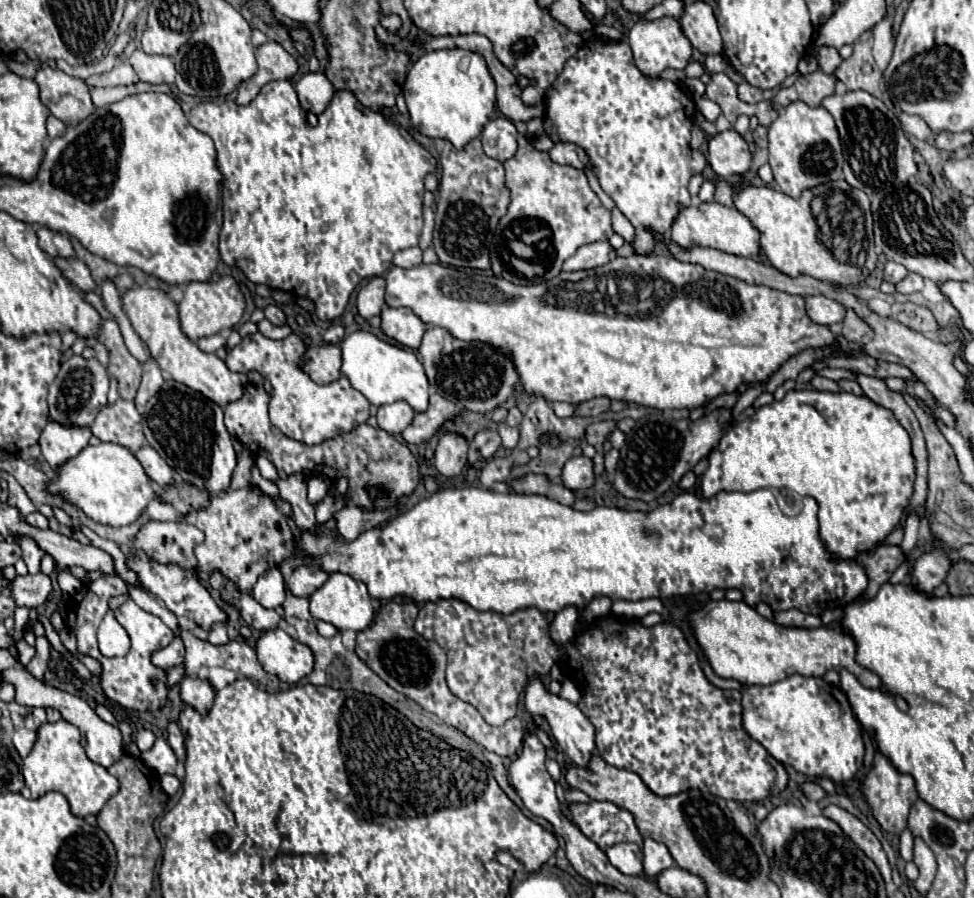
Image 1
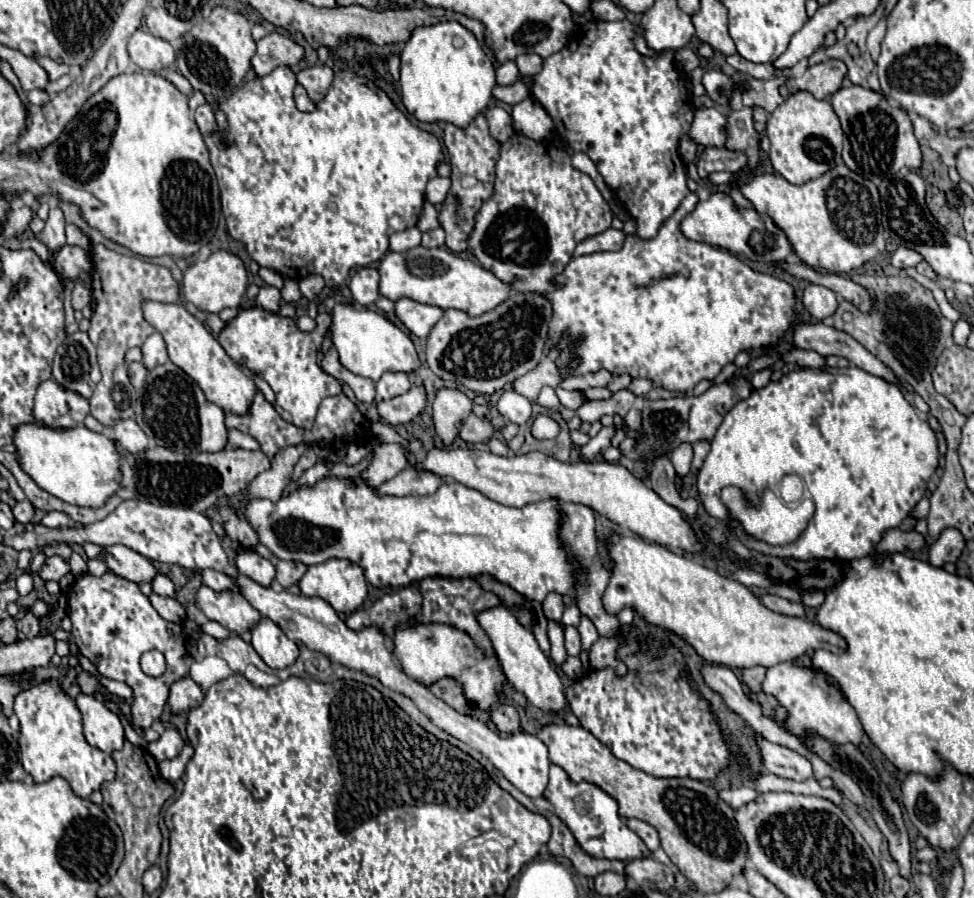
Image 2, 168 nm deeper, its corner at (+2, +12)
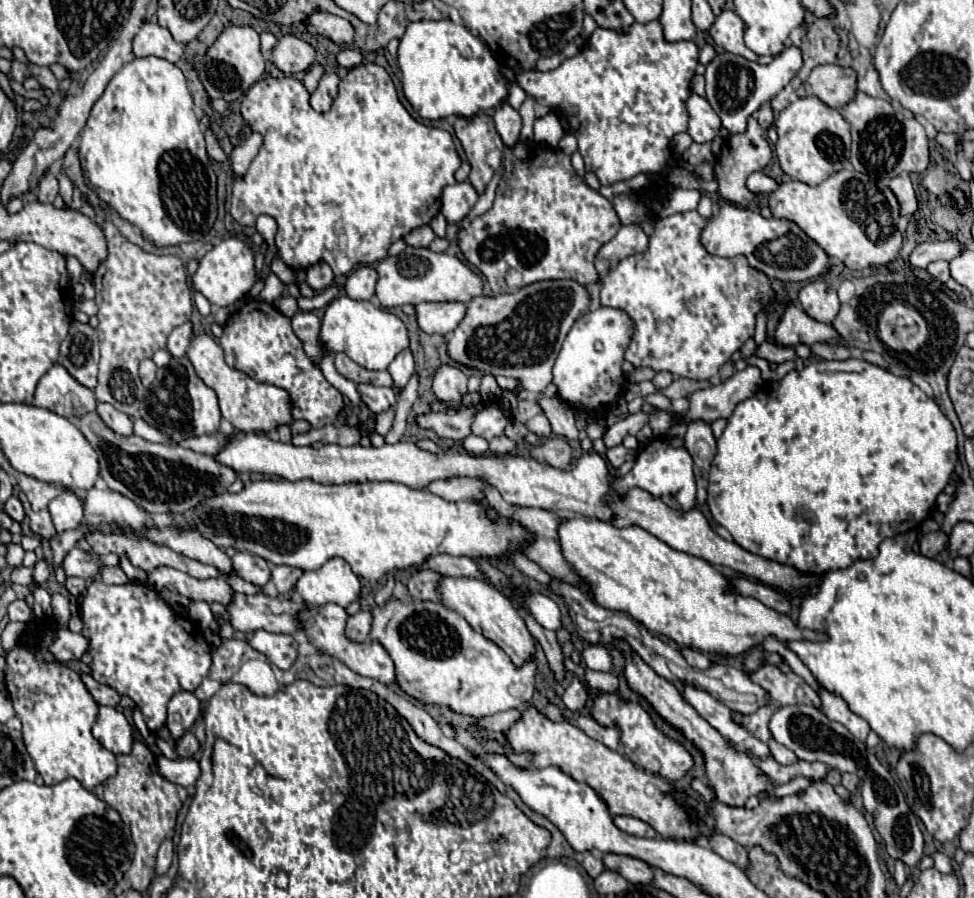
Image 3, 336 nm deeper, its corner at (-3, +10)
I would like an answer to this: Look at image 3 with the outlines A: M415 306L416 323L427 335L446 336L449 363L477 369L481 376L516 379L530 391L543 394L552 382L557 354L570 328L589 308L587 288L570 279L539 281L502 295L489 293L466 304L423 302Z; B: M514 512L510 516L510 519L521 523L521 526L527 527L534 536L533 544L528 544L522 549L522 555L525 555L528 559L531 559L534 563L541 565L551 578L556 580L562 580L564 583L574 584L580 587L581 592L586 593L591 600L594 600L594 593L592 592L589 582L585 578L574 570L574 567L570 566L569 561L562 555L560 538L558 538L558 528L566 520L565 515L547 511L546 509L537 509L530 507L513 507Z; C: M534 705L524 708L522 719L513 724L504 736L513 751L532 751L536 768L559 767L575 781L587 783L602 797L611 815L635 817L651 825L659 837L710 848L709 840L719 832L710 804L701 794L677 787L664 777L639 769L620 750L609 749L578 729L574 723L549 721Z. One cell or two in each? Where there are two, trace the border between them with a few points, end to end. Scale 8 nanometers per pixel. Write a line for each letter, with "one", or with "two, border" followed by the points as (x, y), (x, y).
A: two, border (466, 304), (461, 320), (445, 335)
B: one
C: one

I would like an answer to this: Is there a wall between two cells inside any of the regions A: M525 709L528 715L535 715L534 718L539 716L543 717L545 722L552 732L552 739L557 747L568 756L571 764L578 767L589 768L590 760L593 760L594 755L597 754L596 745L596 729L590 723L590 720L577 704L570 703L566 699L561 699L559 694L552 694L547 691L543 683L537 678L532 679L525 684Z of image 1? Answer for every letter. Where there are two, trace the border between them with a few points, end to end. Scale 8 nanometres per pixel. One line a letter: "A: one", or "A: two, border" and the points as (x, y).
A: one

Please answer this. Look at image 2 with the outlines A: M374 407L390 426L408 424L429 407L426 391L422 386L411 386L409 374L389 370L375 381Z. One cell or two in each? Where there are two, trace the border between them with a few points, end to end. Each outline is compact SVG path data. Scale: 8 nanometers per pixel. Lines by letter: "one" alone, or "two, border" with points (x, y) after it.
A: two, border (411, 387), (405, 392), (375, 402)

